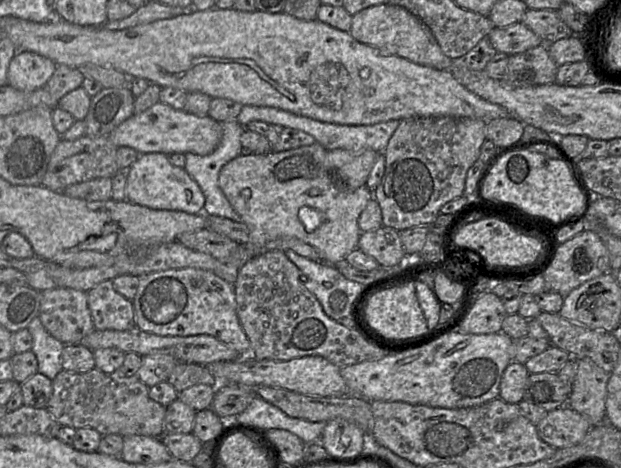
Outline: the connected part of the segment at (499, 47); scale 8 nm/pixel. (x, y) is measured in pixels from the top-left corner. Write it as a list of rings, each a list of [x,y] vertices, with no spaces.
[[[522,22],[506,27],[494,27],[488,37],[497,52],[508,55],[522,53],[541,45],[539,36]]]

